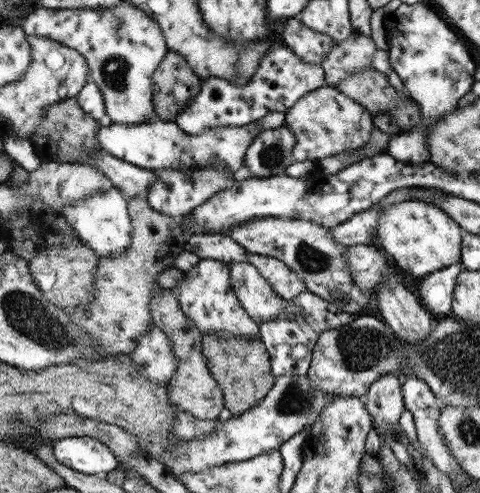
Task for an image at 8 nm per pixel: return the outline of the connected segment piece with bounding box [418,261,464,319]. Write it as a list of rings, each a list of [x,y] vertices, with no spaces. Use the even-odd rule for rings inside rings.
[[[461,261],[427,275],[418,288],[418,298],[435,318],[451,313],[453,292],[458,274],[463,270]]]

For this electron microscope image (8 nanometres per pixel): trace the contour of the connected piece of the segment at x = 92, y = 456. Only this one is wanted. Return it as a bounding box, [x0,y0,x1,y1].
[53,436,120,476]

